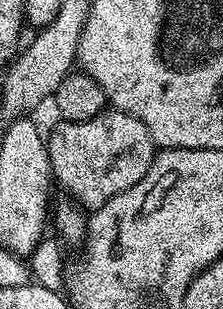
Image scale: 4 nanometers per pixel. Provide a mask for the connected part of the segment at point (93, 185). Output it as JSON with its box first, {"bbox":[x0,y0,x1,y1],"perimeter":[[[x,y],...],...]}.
{"bbox":[46,108,158,212],"perimeter":[[[108,108],[104,113],[94,116],[90,120],[61,121],[59,125],[54,127],[52,135],[49,133],[46,138],[52,165],[52,177],[55,185],[61,186],[68,193],[65,195],[71,196],[81,207],[90,212],[98,209],[102,204],[106,204],[106,200],[126,192],[126,188],[138,184],[138,180],[142,180],[142,176],[146,176],[153,158],[158,153],[158,147],[152,141],[146,124],[142,124],[142,120],[138,120],[124,110]]]}

